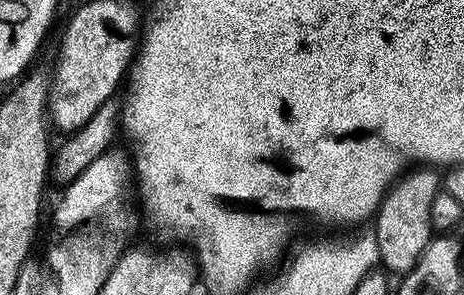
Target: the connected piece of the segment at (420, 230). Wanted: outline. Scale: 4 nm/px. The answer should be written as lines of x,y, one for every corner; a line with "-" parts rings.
422,165
397,179
391,185
390,192
383,197
378,213
372,220
372,234
378,246
379,264
387,272
395,271
398,277
406,275
420,261
430,240
435,238
432,203
436,201
439,190
439,172
429,165

